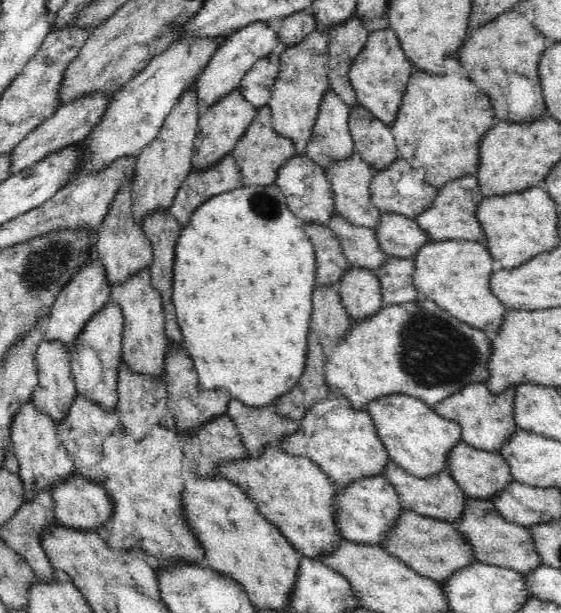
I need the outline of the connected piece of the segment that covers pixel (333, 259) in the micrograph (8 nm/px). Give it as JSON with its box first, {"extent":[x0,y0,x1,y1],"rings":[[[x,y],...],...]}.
{"extent":[304,221,353,289],"rings":[[[304,221],[304,230],[315,248],[316,285],[336,289],[342,275],[353,266],[345,257],[336,233],[319,222]]]}

